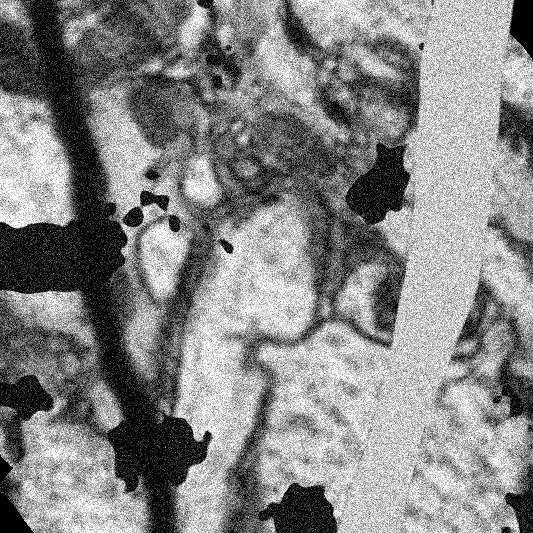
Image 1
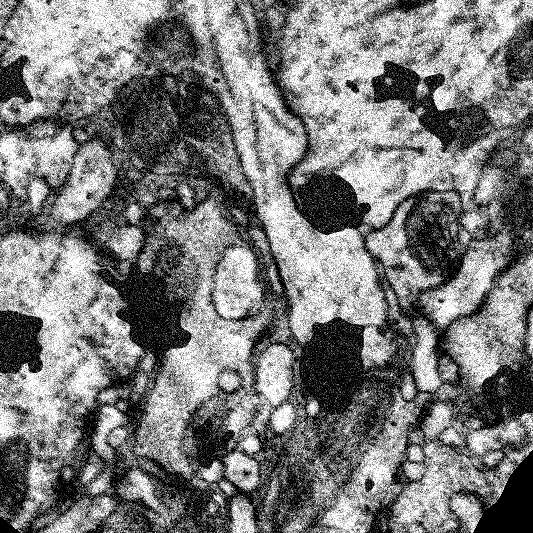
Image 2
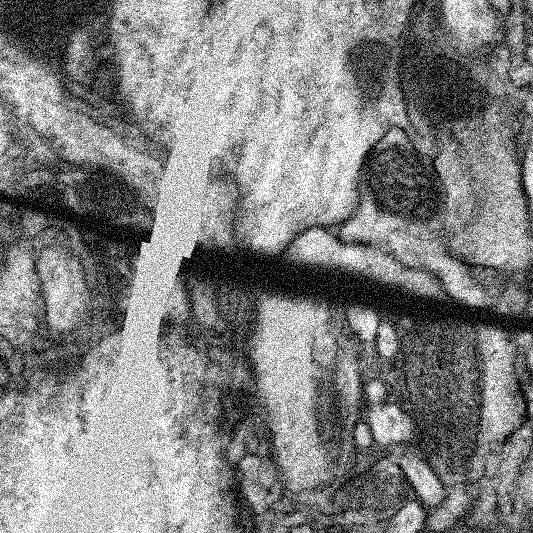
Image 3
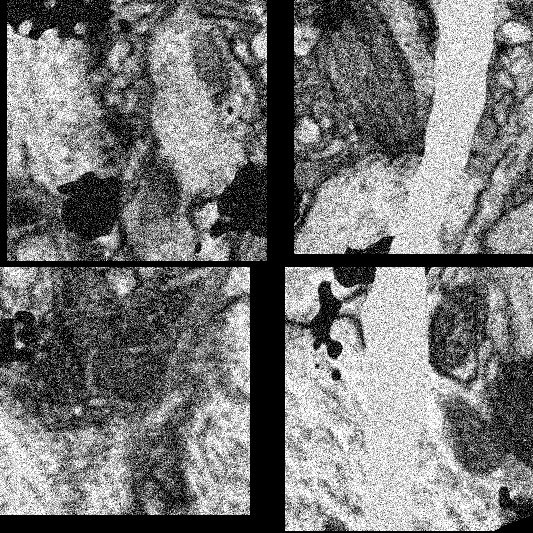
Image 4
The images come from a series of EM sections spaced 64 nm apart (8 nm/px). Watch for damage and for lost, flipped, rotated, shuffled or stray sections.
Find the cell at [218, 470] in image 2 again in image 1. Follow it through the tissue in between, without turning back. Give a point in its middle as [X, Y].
[153, 67]

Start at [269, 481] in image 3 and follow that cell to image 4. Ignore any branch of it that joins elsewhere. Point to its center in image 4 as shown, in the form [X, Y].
[134, 69]

